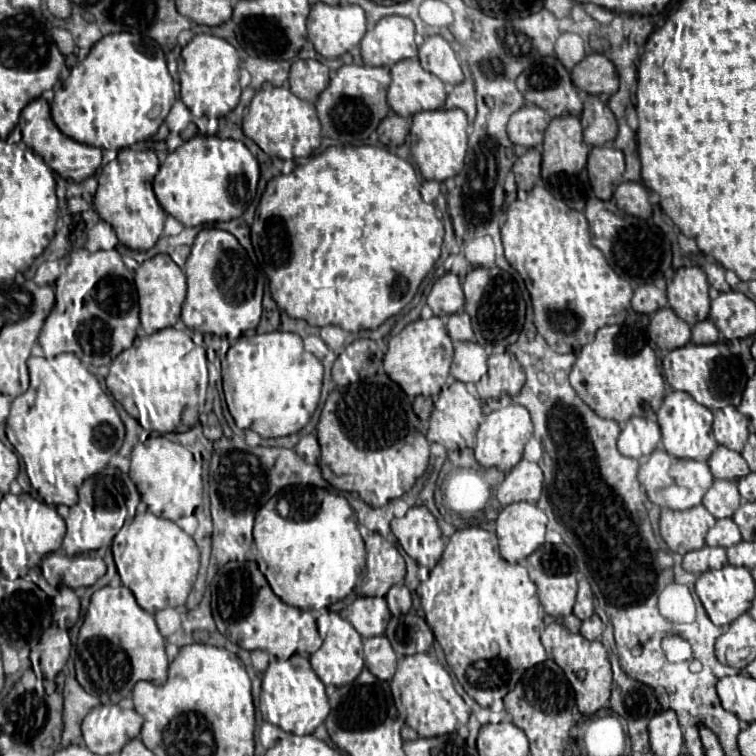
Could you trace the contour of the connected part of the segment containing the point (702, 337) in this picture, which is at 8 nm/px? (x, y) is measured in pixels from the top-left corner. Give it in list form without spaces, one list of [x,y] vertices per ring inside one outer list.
[[[698,321],[692,327],[692,343],[714,343],[718,339],[718,329],[712,321]]]

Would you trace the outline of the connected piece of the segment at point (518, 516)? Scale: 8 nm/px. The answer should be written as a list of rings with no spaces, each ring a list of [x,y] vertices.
[[[534,503],[506,505],[496,519],[500,555],[510,563],[524,561],[544,543],[546,521],[546,513]]]

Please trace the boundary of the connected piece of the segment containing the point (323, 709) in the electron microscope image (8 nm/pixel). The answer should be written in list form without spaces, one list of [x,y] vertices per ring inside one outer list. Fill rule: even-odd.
[[[292,655],[290,659],[270,659],[270,665],[262,677],[260,713],[264,721],[294,735],[310,735],[318,725],[324,723],[330,713],[330,705],[324,693],[324,683],[312,671],[306,657]]]

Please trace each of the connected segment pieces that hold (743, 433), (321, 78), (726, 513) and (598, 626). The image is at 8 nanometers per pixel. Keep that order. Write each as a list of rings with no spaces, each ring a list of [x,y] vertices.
[[[728,405],[724,409],[714,411],[712,431],[718,445],[724,445],[732,451],[742,451],[748,439],[748,419],[742,413],[738,413],[736,407]]]
[[[300,59],[292,63],[290,69],[290,89],[294,95],[302,95],[302,99],[310,99],[312,103],[324,91],[328,83],[328,67],[316,59]]]
[[[716,479],[714,485],[708,489],[708,493],[704,495],[702,505],[716,517],[716,519],[724,519],[724,517],[732,517],[732,513],[738,509],[740,505],[740,493],[734,481],[726,481],[726,479]]]
[[[592,615],[590,619],[582,621],[582,629],[580,629],[580,633],[582,633],[588,641],[598,639],[598,637],[602,635],[602,631],[604,631],[604,623],[600,621],[598,615]]]

